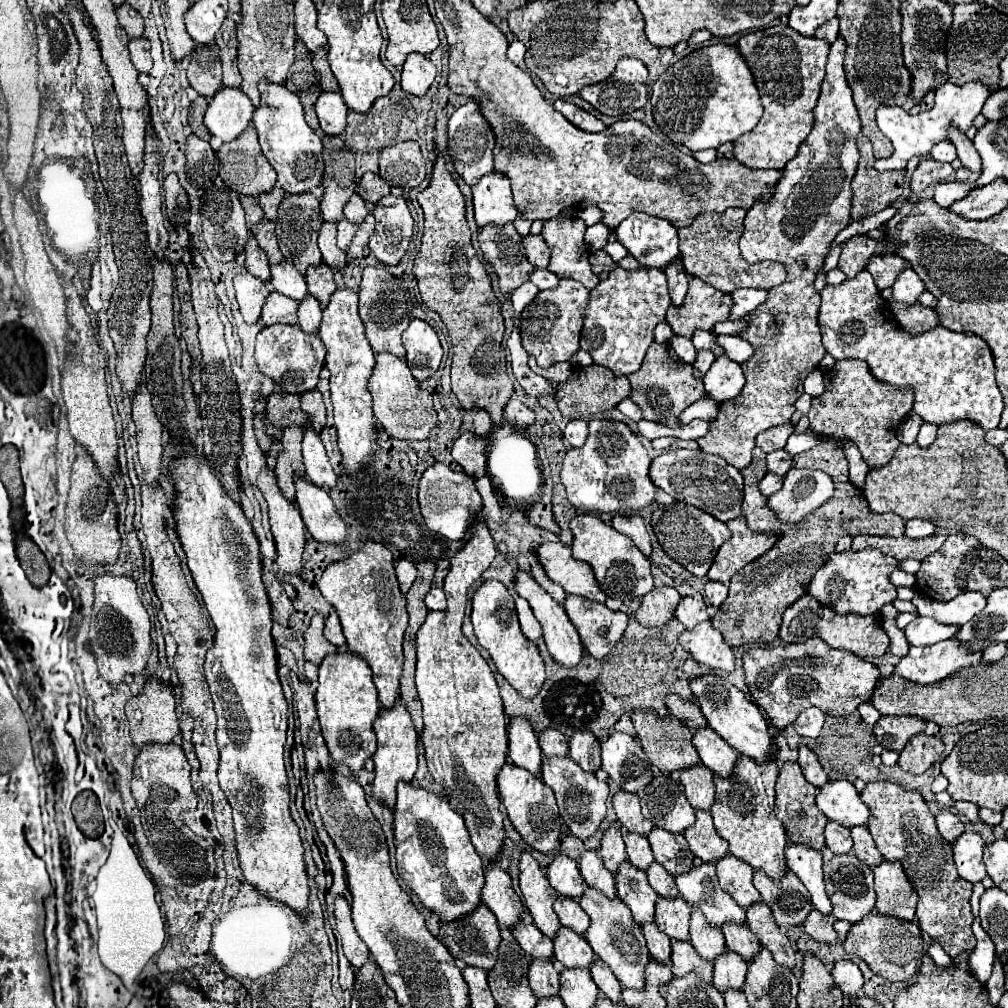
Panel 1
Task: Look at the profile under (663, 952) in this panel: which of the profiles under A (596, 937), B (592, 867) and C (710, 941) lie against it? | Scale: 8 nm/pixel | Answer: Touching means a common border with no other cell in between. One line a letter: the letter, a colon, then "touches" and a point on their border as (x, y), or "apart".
A: touches (645, 941)
B: apart
C: apart

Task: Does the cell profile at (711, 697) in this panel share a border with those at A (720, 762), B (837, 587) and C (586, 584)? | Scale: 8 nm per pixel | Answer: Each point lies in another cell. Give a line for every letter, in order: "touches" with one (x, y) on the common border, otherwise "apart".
A: touches (723, 739)
B: apart
C: apart

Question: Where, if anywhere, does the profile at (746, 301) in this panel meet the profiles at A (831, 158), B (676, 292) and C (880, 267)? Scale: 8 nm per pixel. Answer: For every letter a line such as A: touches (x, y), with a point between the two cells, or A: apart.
A: touches (758, 305)
B: apart
C: apart

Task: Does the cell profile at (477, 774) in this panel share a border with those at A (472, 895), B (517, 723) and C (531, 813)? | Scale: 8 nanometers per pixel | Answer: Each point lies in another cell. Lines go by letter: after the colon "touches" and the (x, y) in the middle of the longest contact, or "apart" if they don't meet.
A: touches (466, 829)
B: touches (507, 737)
C: touches (496, 783)

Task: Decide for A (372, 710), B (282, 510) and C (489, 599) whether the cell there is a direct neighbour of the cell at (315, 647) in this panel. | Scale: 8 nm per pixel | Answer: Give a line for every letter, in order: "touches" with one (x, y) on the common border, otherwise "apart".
A: touches (326, 655)
B: apart
C: apart

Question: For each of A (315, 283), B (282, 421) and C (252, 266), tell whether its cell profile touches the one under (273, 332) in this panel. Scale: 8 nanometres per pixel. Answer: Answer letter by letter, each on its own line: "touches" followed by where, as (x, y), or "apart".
A: apart
B: touches (289, 392)
C: apart

